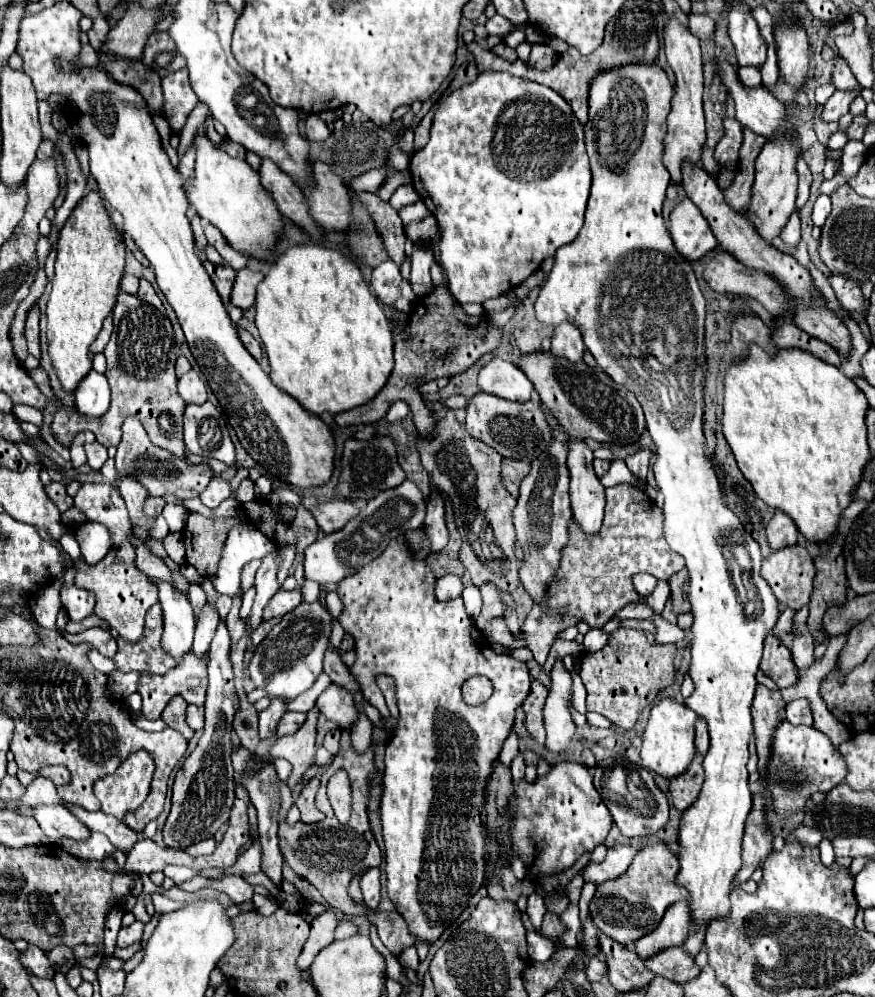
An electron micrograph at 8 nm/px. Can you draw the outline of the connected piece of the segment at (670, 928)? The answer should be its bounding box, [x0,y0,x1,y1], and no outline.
[633,901,691,959]

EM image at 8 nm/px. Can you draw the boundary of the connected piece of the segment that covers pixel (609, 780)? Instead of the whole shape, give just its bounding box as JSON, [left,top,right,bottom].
[593,759,669,837]

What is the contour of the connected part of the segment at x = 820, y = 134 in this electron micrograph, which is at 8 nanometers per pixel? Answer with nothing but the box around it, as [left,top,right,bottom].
[813,105,839,145]

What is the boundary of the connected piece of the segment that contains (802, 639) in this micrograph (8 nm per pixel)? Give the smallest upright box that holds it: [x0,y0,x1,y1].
[791,635,815,669]

